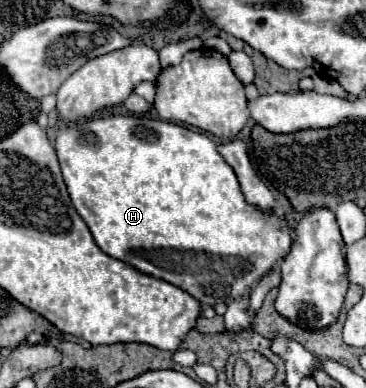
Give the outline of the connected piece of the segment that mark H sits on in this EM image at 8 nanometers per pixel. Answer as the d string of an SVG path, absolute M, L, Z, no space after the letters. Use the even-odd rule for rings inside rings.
M111 115L111 117L89 119L89 121L75 123L71 127L59 129L57 141L55 141L55 151L57 151L57 157L59 157L61 169L63 169L63 179L65 179L67 191L71 195L73 207L77 209L81 219L87 223L87 227L93 233L93 239L99 245L99 249L103 253L107 253L109 257L115 257L115 259L135 267L143 275L151 275L155 279L167 281L167 283L171 283L179 289L183 289L185 293L193 295L201 305L207 305L207 299L223 301L225 305L229 305L235 299L241 299L277 263L281 263L287 257L287 251L291 249L293 229L289 227L287 219L279 217L275 211L263 211L263 209L259 209L259 207L245 201L245 197L241 193L241 187L237 183L235 171L217 153L217 145L205 133L199 133L199 131L193 131L193 129L187 129L187 127L181 127L181 125L173 125L173 123L161 121L161 119L147 119L147 117L135 117L135 115Z

